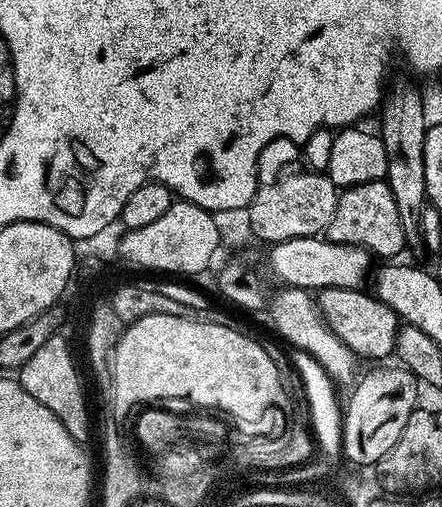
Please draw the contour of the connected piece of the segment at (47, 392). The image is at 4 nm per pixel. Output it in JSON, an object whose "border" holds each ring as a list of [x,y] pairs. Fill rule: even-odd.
{"border":[[[57,336],[46,340],[30,360],[18,372],[20,387],[38,404],[50,408],[54,416],[70,432],[70,436],[81,444],[87,443],[88,438],[88,402],[84,399],[84,390],[80,387],[80,374],[76,371],[76,362],[72,359],[72,350],[68,347],[68,342],[63,336]]]}

